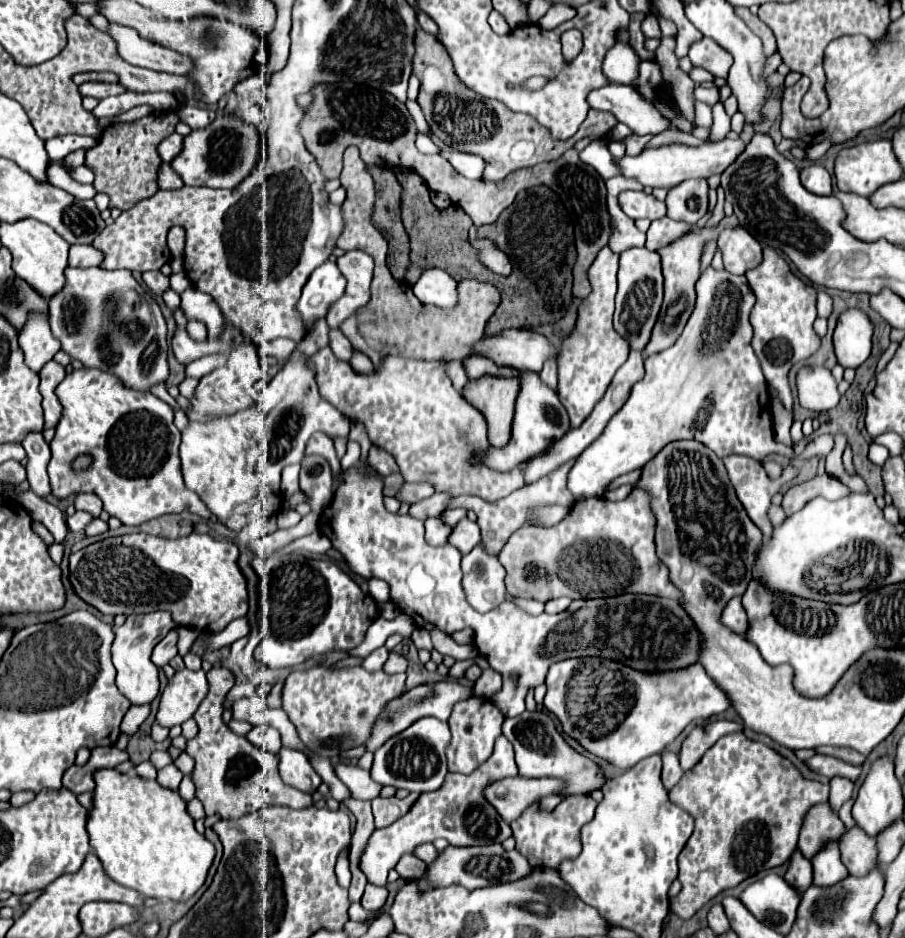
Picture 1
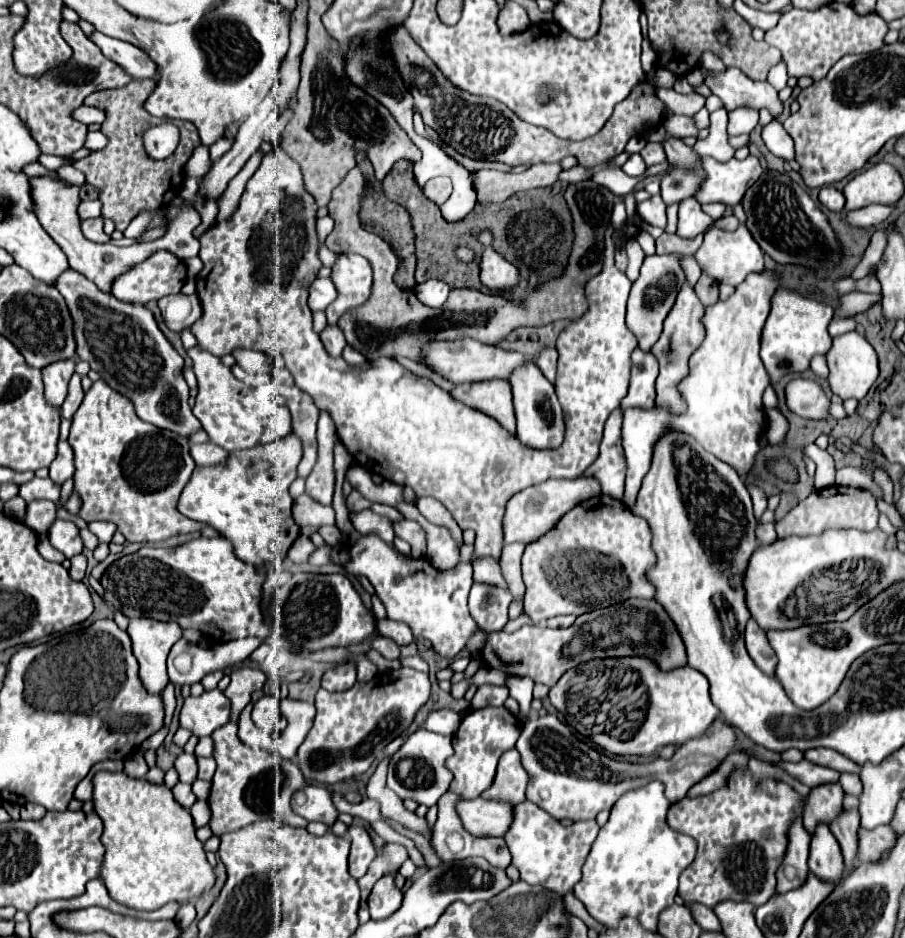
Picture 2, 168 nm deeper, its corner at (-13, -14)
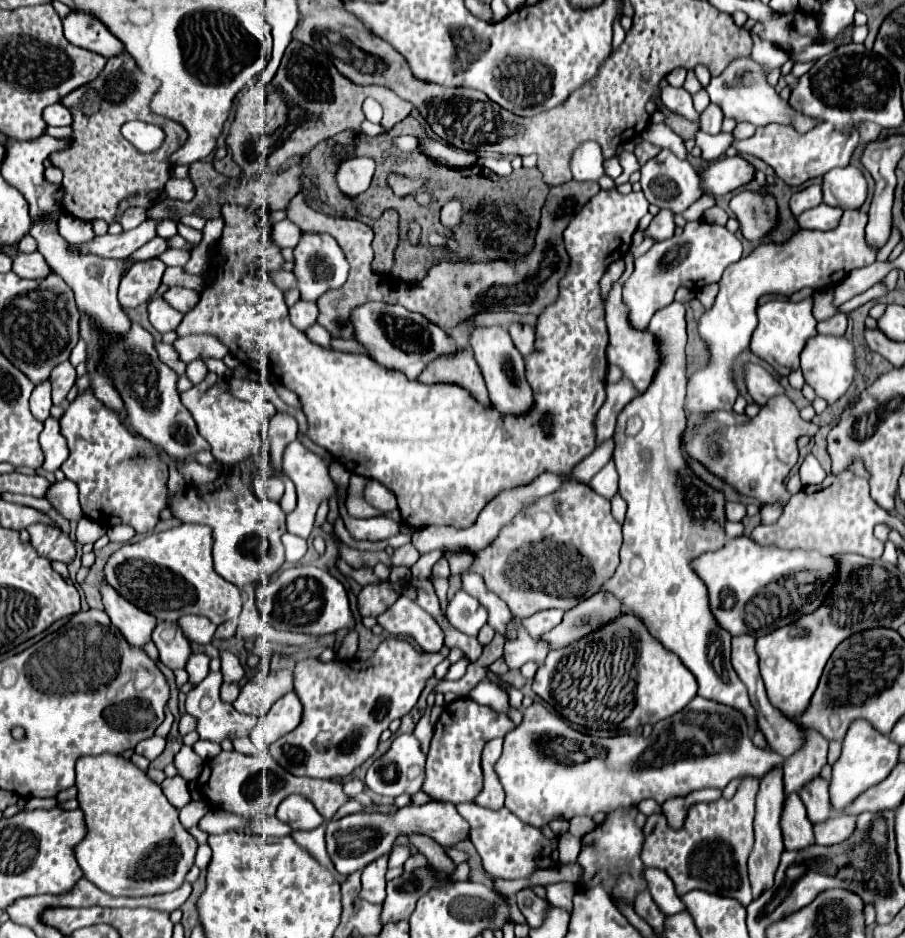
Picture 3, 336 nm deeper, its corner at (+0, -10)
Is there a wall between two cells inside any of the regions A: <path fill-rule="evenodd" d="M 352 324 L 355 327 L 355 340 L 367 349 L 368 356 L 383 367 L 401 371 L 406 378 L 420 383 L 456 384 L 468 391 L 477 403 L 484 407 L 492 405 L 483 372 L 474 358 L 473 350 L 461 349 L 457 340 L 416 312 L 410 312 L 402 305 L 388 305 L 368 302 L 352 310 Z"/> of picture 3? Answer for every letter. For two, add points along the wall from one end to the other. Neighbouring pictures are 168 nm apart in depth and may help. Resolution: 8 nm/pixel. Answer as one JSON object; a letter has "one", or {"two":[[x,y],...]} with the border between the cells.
{"A":{"two":[[462,349],[451,356],[439,357],[433,361],[420,374],[420,378]]}}

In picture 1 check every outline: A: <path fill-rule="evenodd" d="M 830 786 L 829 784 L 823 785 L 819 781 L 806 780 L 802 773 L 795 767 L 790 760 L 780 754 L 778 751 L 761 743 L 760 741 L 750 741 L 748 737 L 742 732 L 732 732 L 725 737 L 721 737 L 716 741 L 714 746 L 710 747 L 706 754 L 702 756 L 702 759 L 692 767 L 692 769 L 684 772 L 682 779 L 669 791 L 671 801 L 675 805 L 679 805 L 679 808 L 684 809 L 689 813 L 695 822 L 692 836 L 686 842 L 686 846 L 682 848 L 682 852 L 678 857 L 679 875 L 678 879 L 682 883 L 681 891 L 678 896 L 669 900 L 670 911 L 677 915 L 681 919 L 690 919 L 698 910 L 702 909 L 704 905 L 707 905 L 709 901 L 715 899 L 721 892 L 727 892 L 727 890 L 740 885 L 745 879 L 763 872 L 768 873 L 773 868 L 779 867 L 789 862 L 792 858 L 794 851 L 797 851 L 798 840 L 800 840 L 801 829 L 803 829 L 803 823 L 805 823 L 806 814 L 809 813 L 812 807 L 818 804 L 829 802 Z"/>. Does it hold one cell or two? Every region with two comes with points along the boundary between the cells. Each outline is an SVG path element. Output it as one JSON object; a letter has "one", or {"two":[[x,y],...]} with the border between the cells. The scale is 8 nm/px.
{"A":"one"}

